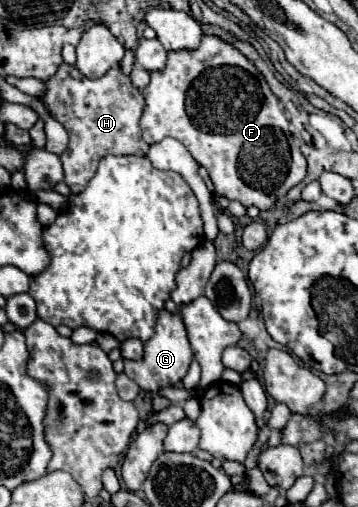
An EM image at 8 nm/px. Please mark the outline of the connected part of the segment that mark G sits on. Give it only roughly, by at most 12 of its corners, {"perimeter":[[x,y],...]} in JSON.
{"perimeter":[[157,314],[155,334],[125,374],[141,388],[181,382],[193,360],[181,314]]}

